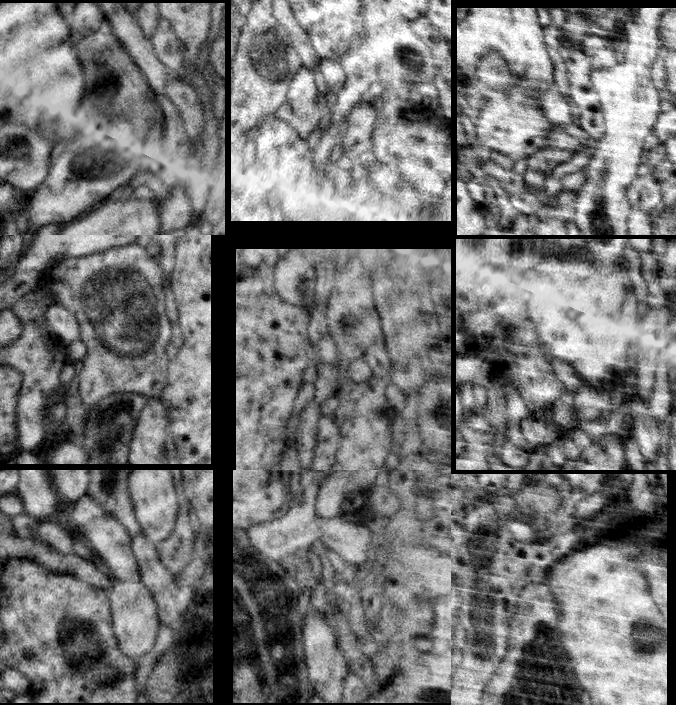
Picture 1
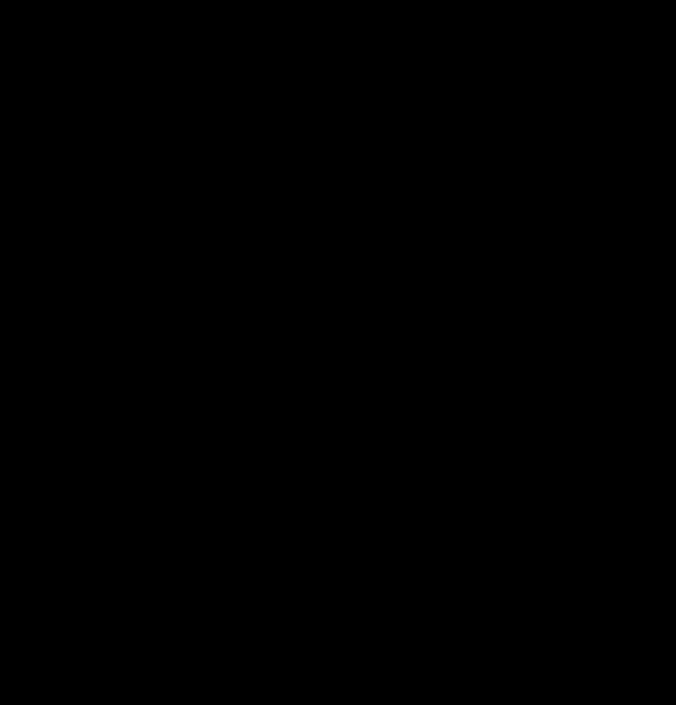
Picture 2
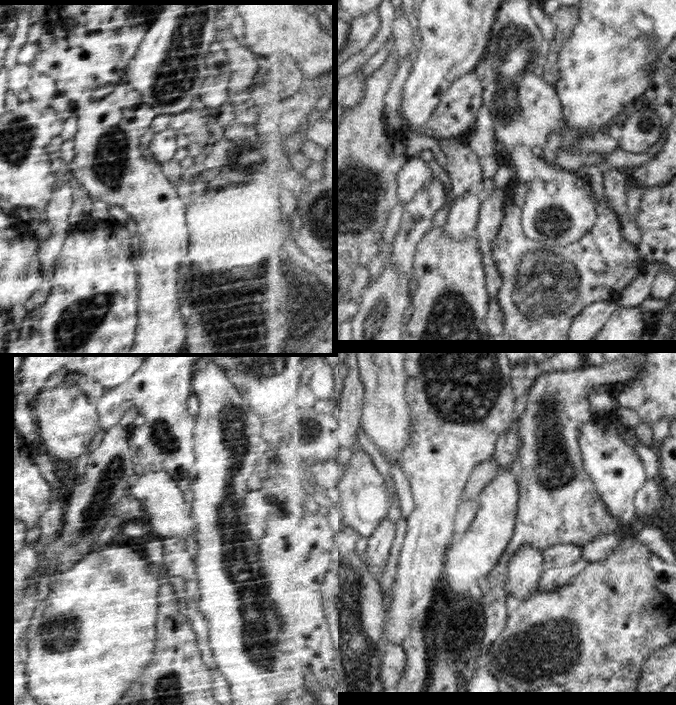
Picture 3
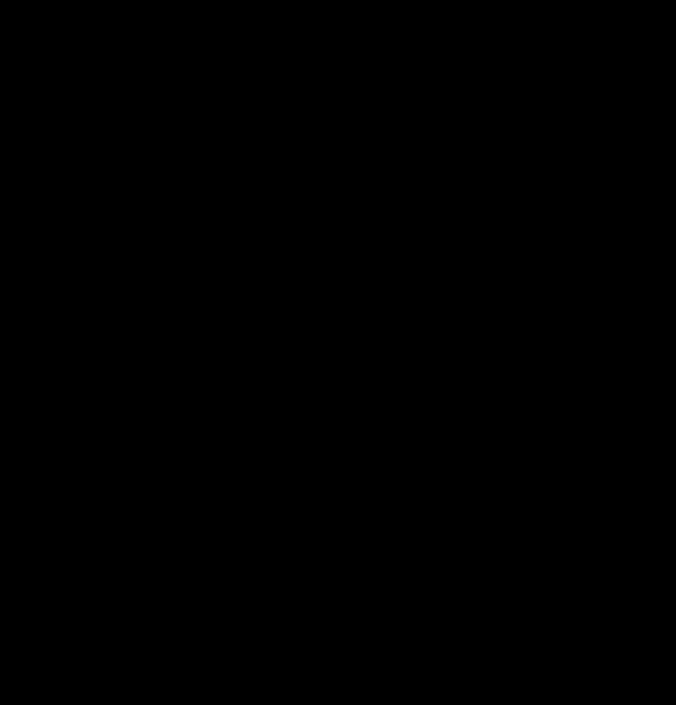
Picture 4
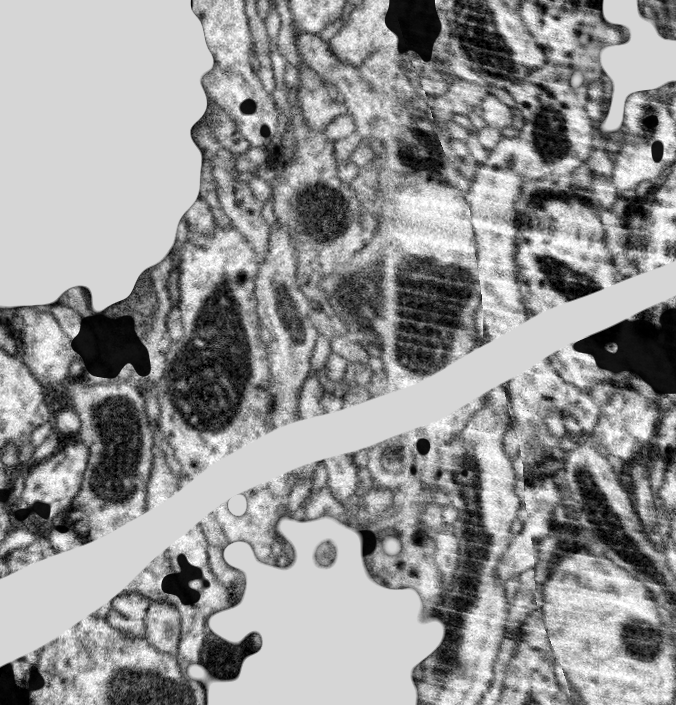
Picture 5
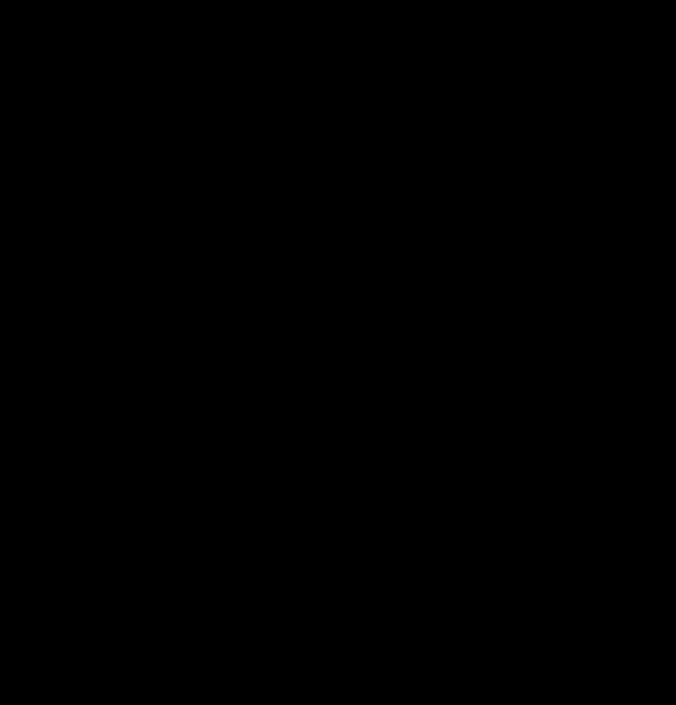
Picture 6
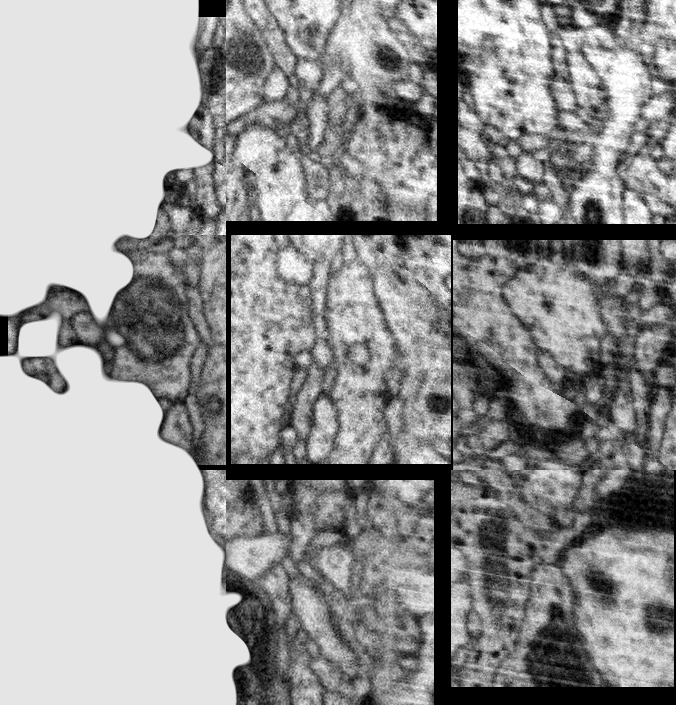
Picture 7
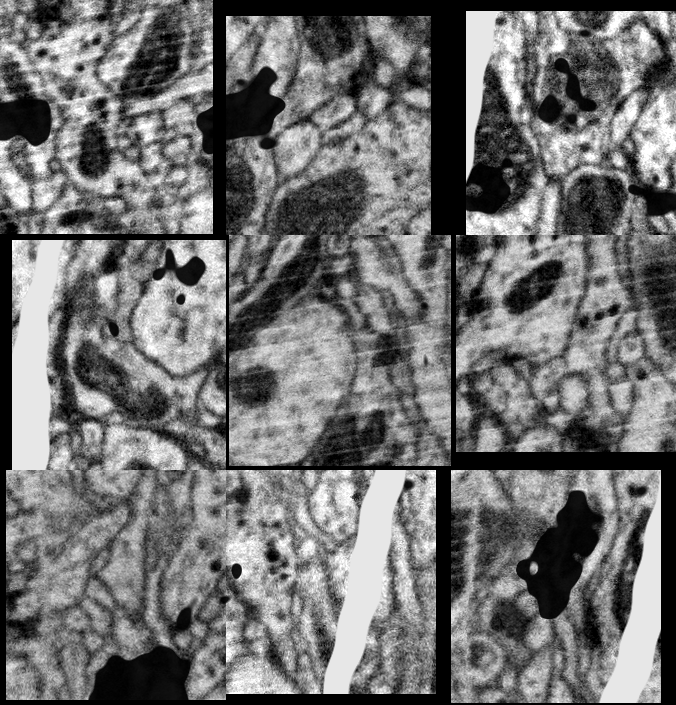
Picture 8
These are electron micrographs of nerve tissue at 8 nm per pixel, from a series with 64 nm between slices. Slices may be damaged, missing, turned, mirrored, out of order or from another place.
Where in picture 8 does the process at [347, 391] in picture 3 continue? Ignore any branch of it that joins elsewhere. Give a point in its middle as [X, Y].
[533, 680]

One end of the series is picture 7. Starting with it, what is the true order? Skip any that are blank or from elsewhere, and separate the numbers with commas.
7, 1, 8, 5, 3

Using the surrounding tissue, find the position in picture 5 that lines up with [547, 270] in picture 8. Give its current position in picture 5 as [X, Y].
[551, 265]

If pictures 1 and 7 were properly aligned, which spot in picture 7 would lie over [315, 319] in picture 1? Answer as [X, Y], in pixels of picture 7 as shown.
[314, 303]

